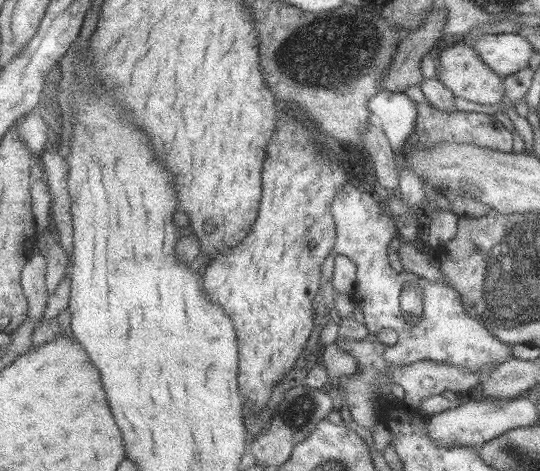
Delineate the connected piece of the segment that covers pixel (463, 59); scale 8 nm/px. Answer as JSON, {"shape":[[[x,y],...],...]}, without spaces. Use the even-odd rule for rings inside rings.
{"shape":[[[459,39],[439,52],[435,65],[437,79],[446,86],[454,96],[478,105],[498,105],[503,101],[502,77],[496,75],[472,50],[470,44]]]}

